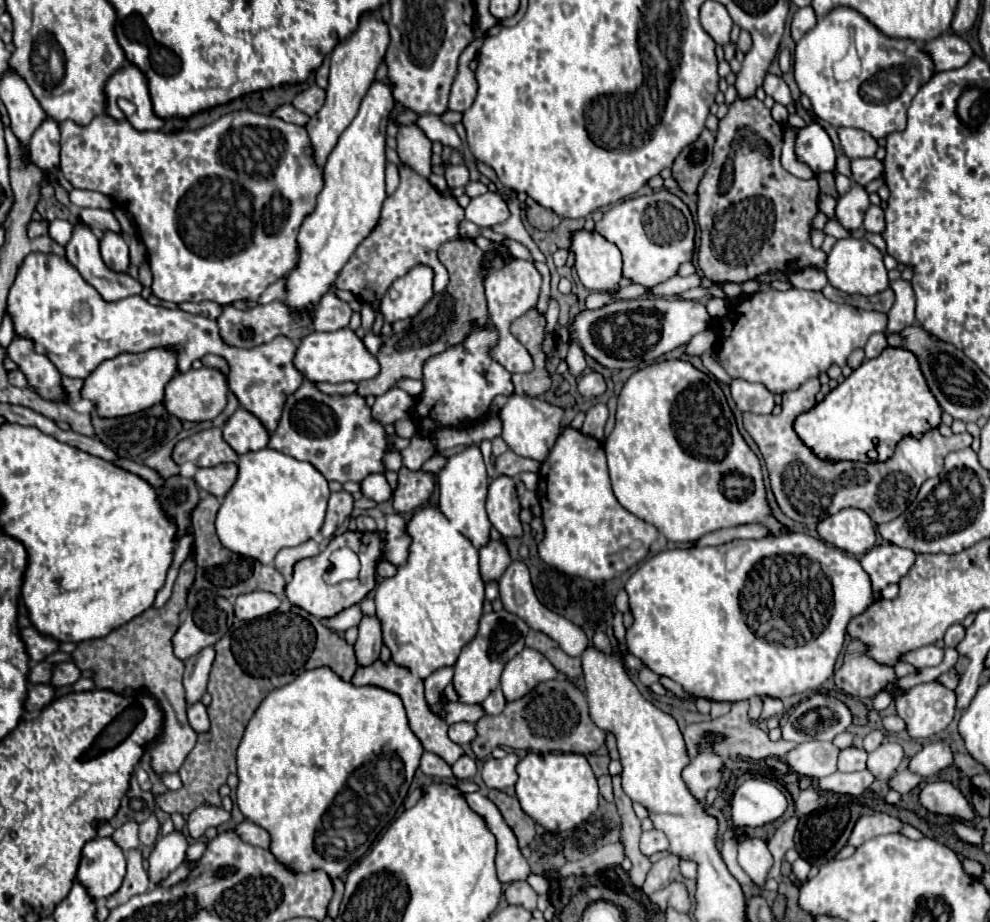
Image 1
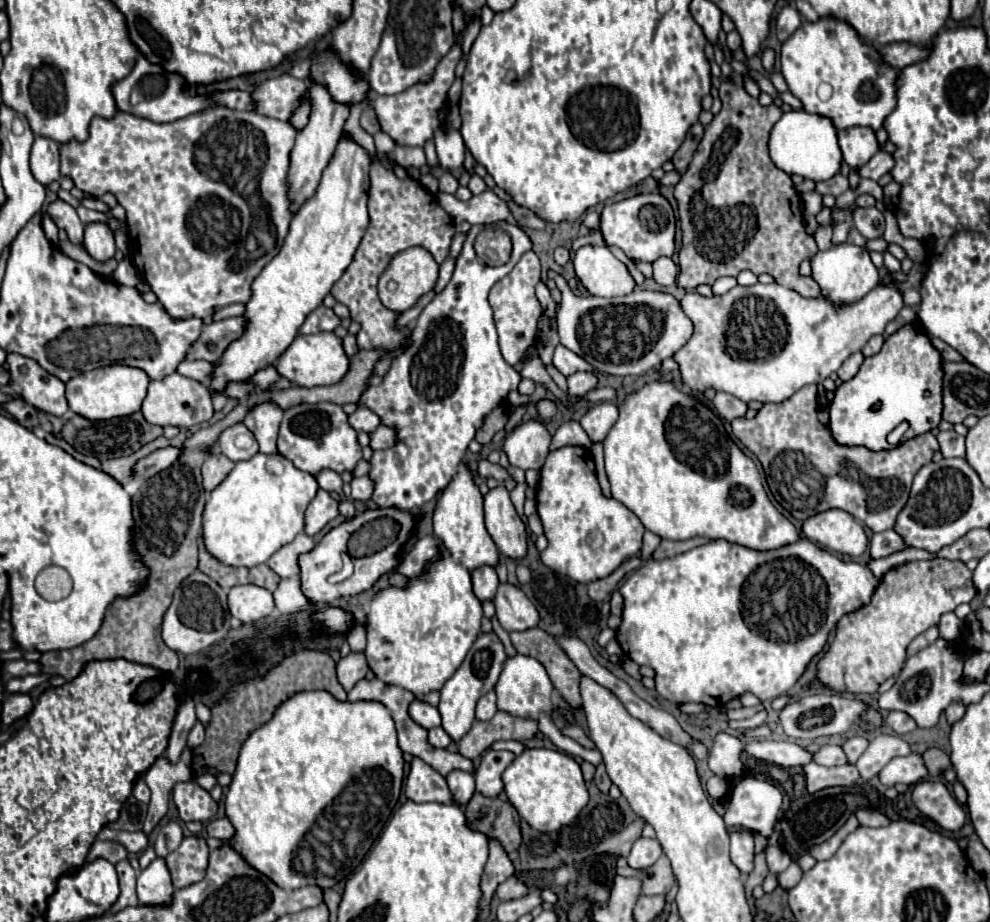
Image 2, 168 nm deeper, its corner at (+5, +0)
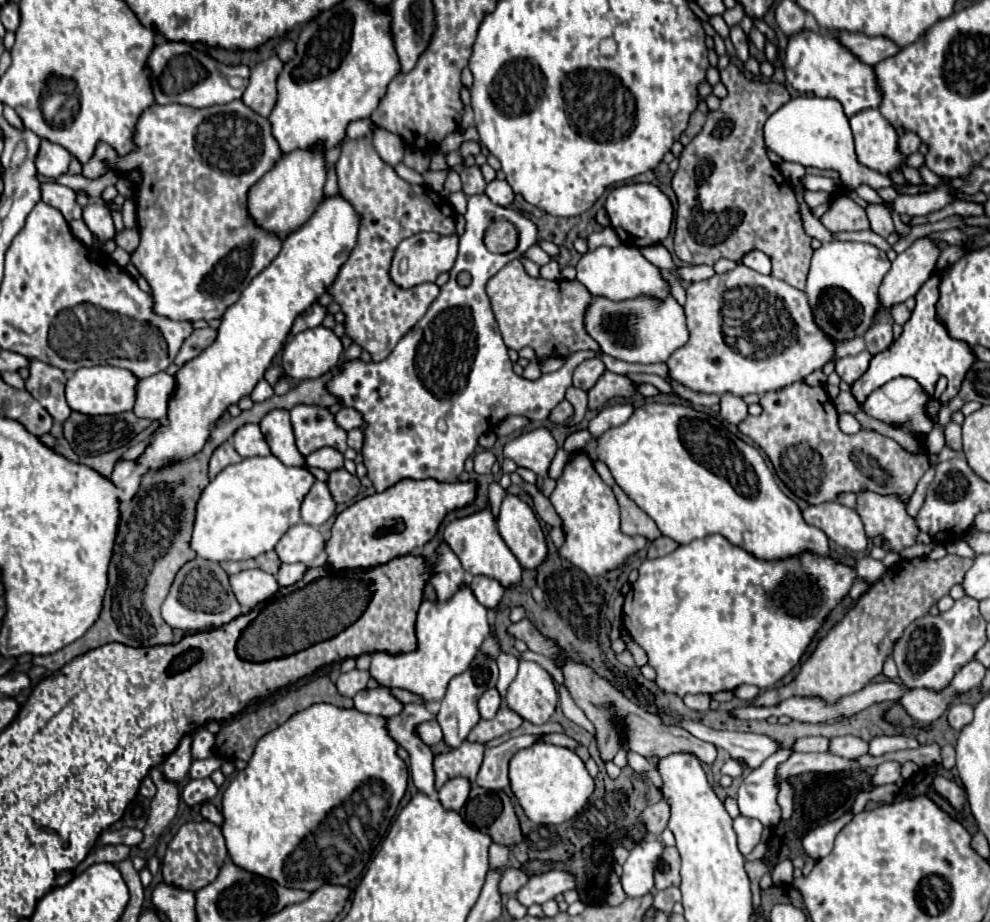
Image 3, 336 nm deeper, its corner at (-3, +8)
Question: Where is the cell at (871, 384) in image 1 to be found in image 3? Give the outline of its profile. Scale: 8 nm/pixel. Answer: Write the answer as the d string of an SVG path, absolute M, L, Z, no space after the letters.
M932 274L932 278L928 278L928 282L916 294L914 314L902 326L902 334L898 336L898 340L894 340L884 352L872 356L868 370L862 374L862 378L858 378L852 384L852 396L856 398L858 404L862 404L872 394L872 390L882 388L886 382L890 382L892 378L898 378L898 376L916 380L928 396L934 394L934 386L936 386L938 378L946 376L948 392L944 392L944 398L950 400L958 394L964 374L974 362L974 354L966 342L950 338L946 328L936 320L934 306L938 302L938 282L940 282L940 274Z

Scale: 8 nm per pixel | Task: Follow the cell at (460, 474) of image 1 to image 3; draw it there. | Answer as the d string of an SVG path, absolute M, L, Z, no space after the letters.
M486 506L480 512L474 512L470 516L464 518L456 518L452 520L446 528L444 528L444 540L446 544L454 550L454 554L460 558L462 568L470 574L484 574L490 578L496 578L504 588L510 588L514 584L520 582L522 576L522 566L518 564L516 556L510 552L510 548L506 546L506 542L502 540L498 528L496 528L496 518L490 510L490 506Z

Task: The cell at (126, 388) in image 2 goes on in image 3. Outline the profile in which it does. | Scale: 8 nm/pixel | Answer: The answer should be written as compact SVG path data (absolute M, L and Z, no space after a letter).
M94 366L94 368L80 368L68 378L66 384L66 400L72 410L88 414L88 416L100 416L100 414L120 414L134 408L134 396L138 386L138 376L134 376L126 368L116 366Z

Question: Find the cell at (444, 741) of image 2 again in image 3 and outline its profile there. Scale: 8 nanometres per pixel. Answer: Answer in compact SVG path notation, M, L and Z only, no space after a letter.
M428 720L428 722L422 722L422 724L418 724L418 736L420 736L420 740L424 742L424 744L428 744L428 746L436 746L436 744L440 744L442 742L442 728L440 728L440 724L436 722L436 720Z

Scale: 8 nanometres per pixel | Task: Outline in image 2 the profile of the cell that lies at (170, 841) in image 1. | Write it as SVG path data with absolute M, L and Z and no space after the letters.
M154 858L152 864L138 876L138 900L142 906L168 906L172 904L174 886L164 858Z

